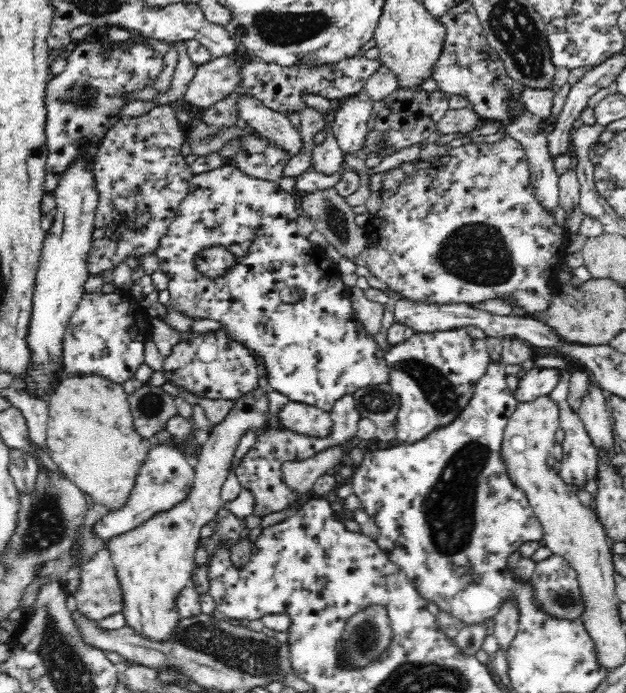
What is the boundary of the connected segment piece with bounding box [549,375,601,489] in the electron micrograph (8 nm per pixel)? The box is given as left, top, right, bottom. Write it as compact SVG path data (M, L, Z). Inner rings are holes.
M564 375L559 382L559 385L549 394L550 399L558 405L559 410L559 426L565 430L564 440L561 442L563 447L562 465L560 468L560 476L569 484L577 488L584 488L585 484L596 478L599 472L600 456L598 449L592 444L592 439L589 437L585 424L579 415L576 408L572 408L568 402L569 382L568 375Z

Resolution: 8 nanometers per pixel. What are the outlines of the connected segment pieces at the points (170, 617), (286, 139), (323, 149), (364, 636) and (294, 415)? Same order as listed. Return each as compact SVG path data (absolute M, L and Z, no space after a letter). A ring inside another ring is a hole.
M260 388L239 397L227 417L209 433L195 462L194 480L183 500L170 509L153 513L143 524L114 538L107 546L124 591L123 613L128 626L163 640L178 624L181 616L174 607L174 600L182 588L192 584L200 532L204 525L215 520L223 506L220 489L228 476L230 460L241 436L249 429L259 430L265 426L268 414L268 397Z
M242 98L238 111L243 124L249 123L262 138L280 147L289 158L304 150L300 129L290 122L290 118L263 106L254 98Z
M331 124L324 126L326 133L325 140L318 145L314 145L312 150L312 158L316 171L320 173L332 174L336 173L342 166L344 150L333 134Z
M372 604L372 606L364 607L364 610L349 618L345 630L345 639L348 654L356 666L366 666L374 658L380 658L392 641L392 627L387 606Z
M290 398L276 416L282 428L308 436L326 436L332 424L325 410Z

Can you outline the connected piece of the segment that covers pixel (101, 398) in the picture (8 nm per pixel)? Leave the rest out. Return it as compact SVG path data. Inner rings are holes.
M68 372L47 402L46 441L52 460L66 478L108 509L125 504L136 472L151 446L148 439L136 433L127 396L122 383L106 376Z

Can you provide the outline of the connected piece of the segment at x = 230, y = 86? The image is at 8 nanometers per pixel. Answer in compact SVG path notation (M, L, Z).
M235 58L214 59L198 68L196 78L184 94L186 106L200 109L200 113L211 108L239 84L239 64Z

